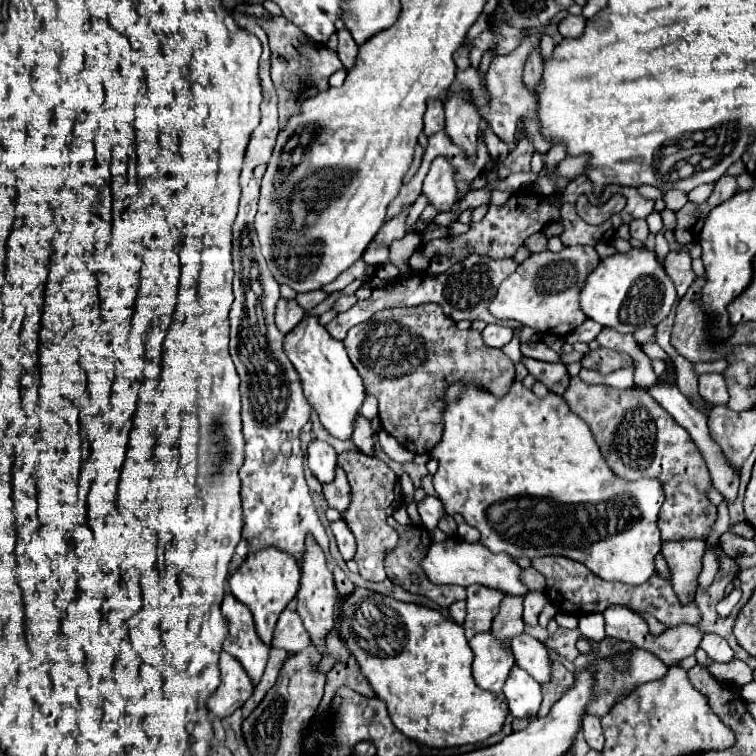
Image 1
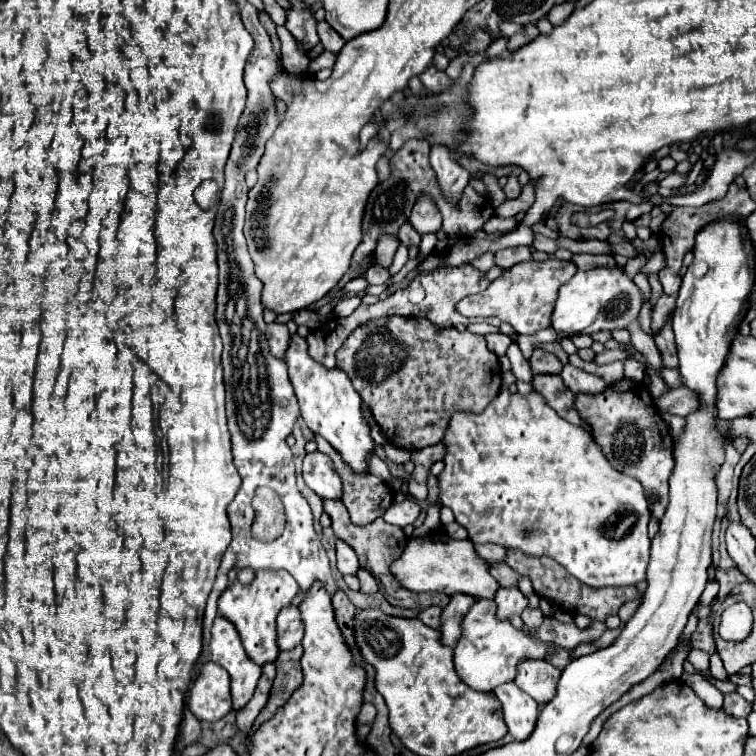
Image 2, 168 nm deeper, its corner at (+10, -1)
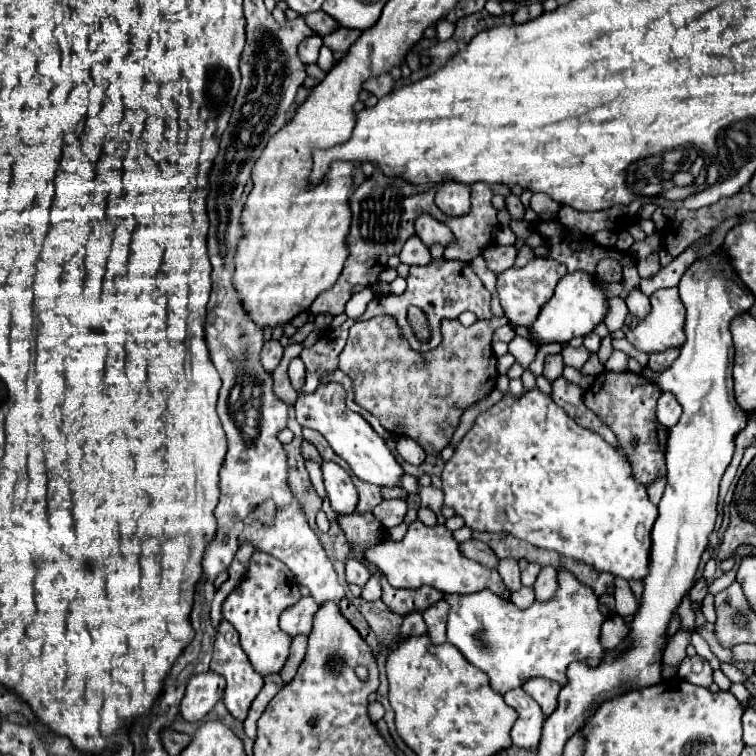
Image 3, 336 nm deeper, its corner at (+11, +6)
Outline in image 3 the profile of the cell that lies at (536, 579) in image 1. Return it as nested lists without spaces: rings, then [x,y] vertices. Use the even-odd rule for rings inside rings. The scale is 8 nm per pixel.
[[[472,538],[472,540],[468,540],[468,542],[462,542],[460,548],[462,548],[462,552],[466,554],[466,558],[470,558],[470,560],[474,560],[474,562],[490,568],[490,570],[496,570],[496,568],[498,568],[498,562],[500,562],[500,560],[496,558],[494,550],[488,548],[484,542]]]

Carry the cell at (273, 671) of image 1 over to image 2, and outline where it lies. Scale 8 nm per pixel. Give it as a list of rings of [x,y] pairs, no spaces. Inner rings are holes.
[[[267,663],[263,665],[263,675],[259,679],[259,685],[255,689],[255,695],[253,699],[237,713],[237,727],[243,731],[243,733],[249,733],[257,715],[261,713],[261,709],[265,707],[267,699],[269,699],[269,691],[271,691],[271,685],[273,685],[273,679],[275,679],[275,665],[273,663]]]

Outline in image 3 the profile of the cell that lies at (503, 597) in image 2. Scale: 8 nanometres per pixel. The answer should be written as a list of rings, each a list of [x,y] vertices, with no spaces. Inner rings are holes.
[[[500,560],[498,574],[500,574],[500,578],[504,580],[504,584],[508,586],[508,590],[510,590],[510,592],[516,592],[516,590],[520,590],[520,588],[522,588],[522,582],[520,582],[520,570],[518,570],[518,562]]]

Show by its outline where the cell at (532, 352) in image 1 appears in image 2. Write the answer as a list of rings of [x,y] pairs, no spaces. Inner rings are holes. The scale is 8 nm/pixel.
[[[535,349],[529,363],[535,375],[559,375],[563,369],[561,361],[543,349]]]

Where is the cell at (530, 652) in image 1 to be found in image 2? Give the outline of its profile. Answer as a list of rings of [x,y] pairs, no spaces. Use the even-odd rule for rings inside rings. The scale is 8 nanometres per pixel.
[[[523,661],[515,677],[519,689],[531,695],[539,705],[547,705],[557,693],[557,681],[561,671],[547,661]]]

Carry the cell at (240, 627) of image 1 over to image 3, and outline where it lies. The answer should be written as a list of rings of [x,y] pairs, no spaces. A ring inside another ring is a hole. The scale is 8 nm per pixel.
[[[222,620],[216,628],[216,642],[214,642],[214,652],[212,652],[212,662],[210,662],[210,670],[218,672],[220,676],[226,678],[226,690],[224,690],[224,704],[230,710],[230,714],[244,722],[248,708],[252,704],[252,700],[256,698],[256,694],[260,692],[264,680],[262,676],[252,668],[252,664],[248,662],[240,642],[238,642],[238,632],[236,628],[232,628],[232,624],[228,620]]]

